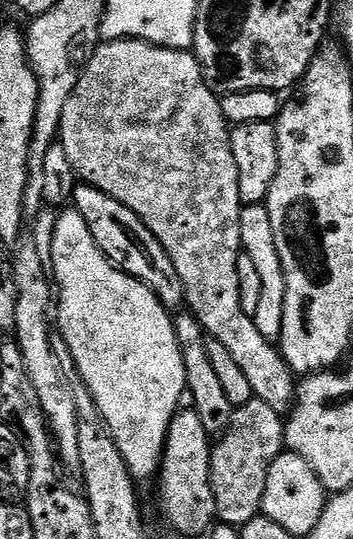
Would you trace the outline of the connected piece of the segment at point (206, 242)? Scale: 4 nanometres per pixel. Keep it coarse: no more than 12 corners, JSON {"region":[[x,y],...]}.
{"region":[[103,42],[57,142],[157,236],[190,313],[283,414],[241,308],[237,160],[194,53]]}

